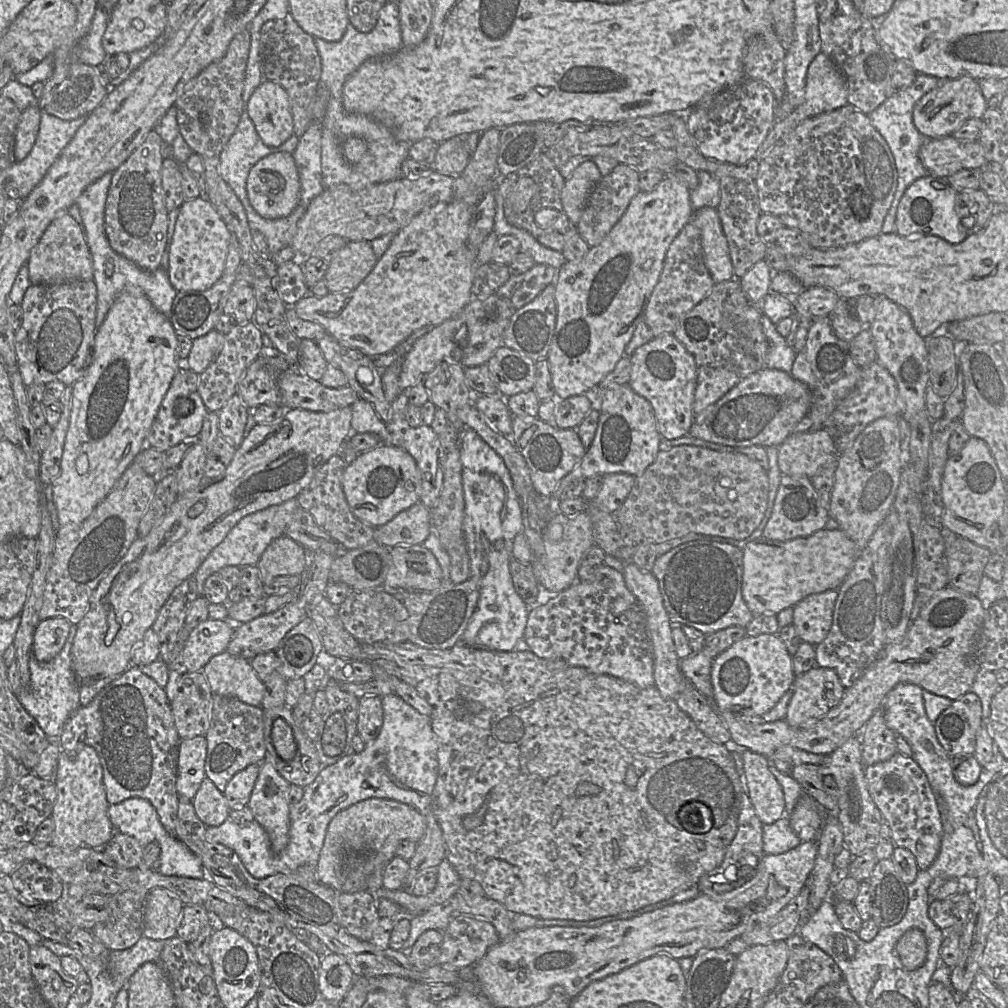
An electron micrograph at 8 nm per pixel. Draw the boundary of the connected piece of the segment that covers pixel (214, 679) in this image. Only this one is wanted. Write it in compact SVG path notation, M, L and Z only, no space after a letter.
M225 650L212 657L202 671L214 694L261 707L265 685L248 660L233 656Z

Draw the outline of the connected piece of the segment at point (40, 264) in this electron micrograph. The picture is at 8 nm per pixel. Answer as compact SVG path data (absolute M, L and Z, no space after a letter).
M67 213L54 219L31 250L27 261L32 285L55 285L76 280L93 280L93 264L82 227Z

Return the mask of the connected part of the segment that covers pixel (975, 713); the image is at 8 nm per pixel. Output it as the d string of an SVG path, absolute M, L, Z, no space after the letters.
M969 691L953 700L933 722L938 741L951 757L974 755L978 733L983 725L982 704L980 698Z

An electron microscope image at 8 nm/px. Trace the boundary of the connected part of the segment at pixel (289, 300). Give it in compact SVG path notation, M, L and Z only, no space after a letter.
M288 261L277 266L277 290L287 306L292 308L301 298L309 294L300 261Z

